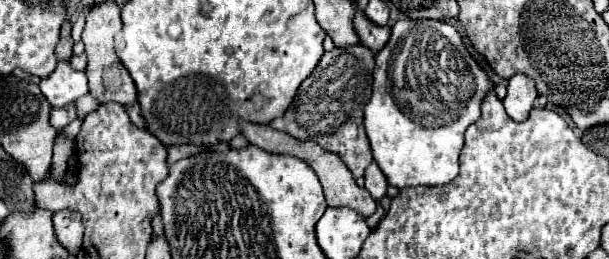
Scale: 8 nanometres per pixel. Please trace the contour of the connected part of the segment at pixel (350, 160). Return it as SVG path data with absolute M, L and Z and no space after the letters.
M360 43L326 51L310 77L298 87L288 111L274 119L270 127L302 141L316 141L326 151L340 155L344 165L352 171L354 179L360 179L368 167L370 153L370 145L362 127L362 113L372 94L372 71L374 53Z

